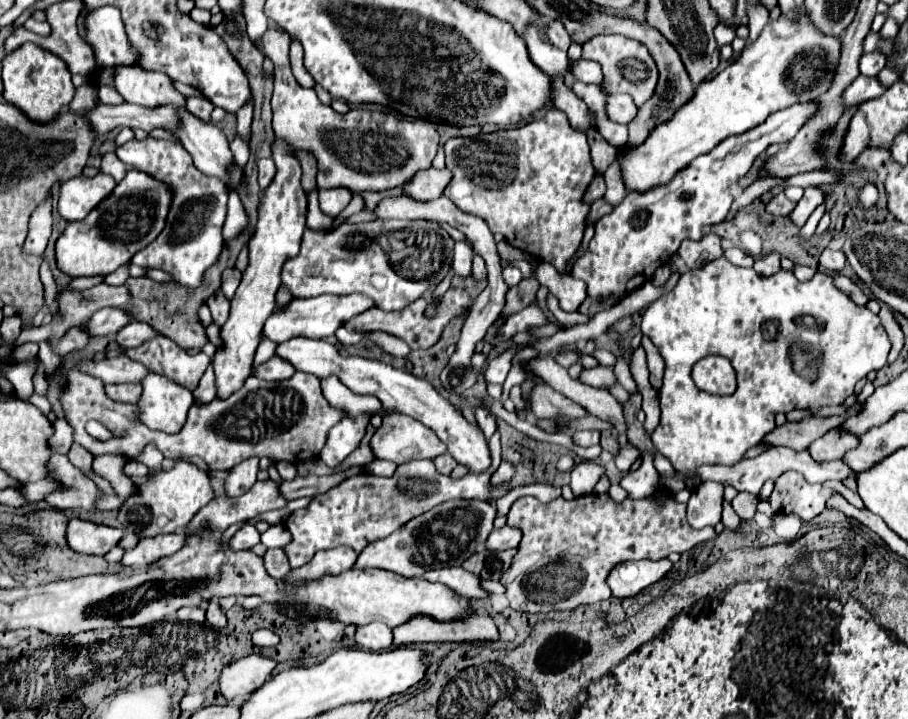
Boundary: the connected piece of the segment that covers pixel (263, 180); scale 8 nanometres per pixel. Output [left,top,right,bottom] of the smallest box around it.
[257,159,275,189]

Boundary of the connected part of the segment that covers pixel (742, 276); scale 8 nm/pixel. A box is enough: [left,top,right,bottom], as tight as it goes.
[641,257,891,471]

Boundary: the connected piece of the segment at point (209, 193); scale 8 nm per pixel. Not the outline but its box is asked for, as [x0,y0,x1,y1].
[117,137,229,287]

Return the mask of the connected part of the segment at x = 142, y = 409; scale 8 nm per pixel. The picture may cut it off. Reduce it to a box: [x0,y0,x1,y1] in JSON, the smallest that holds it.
[137,373,193,433]

